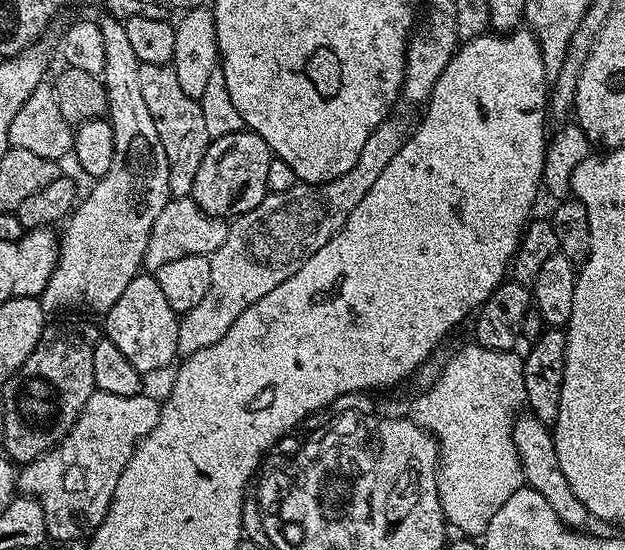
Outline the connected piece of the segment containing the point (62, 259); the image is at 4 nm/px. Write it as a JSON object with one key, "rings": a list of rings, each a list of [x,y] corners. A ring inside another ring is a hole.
{"rings":[[[103,16],[98,19],[99,27],[101,28],[101,36],[105,40],[105,68],[103,69],[103,73],[101,75],[101,81],[105,89],[107,90],[107,112],[106,117],[109,119],[111,123],[111,135],[113,136],[113,144],[115,145],[115,151],[113,152],[113,160],[109,164],[109,172],[103,178],[98,179],[94,183],[95,186],[91,191],[87,194],[87,199],[80,201],[78,205],[76,205],[73,213],[66,219],[65,227],[67,226],[67,231],[64,232],[63,238],[61,234],[61,241],[58,243],[59,248],[59,261],[55,264],[55,271],[51,273],[51,278],[47,282],[47,286],[43,289],[43,293],[41,295],[41,301],[43,304],[44,311],[51,312],[51,310],[99,310],[99,312],[106,312],[109,307],[115,303],[117,300],[117,296],[121,296],[121,292],[125,292],[125,288],[129,288],[129,284],[135,279],[135,275],[140,273],[141,267],[143,265],[143,256],[145,254],[145,248],[147,247],[147,241],[149,240],[149,232],[153,228],[153,220],[157,220],[157,216],[161,212],[161,208],[165,208],[165,204],[171,198],[171,193],[169,192],[169,164],[165,160],[165,148],[161,148],[161,136],[157,136],[157,127],[153,125],[153,116],[149,116],[149,108],[145,105],[145,99],[141,96],[141,76],[139,75],[139,67],[140,63],[135,57],[132,48],[129,45],[129,32],[127,31],[126,25],[124,23],[119,22],[117,19],[110,16]]]}

